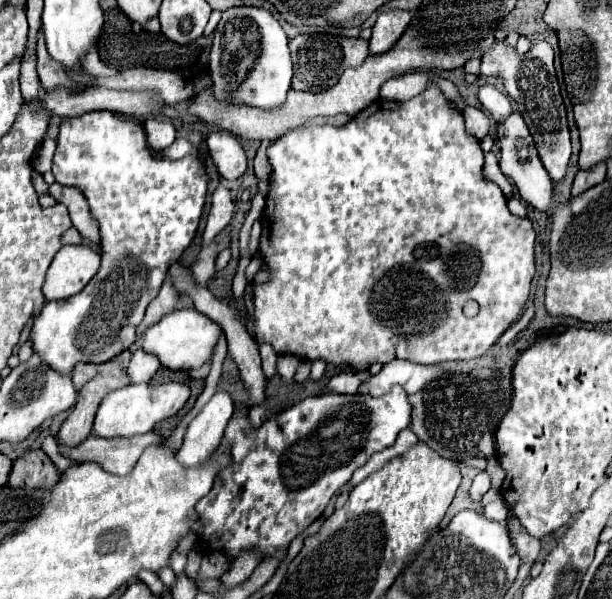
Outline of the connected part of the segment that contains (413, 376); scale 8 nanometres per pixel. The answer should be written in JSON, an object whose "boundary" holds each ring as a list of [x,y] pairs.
{"boundary":[[[392,360],[390,364],[384,364],[376,376],[370,376],[368,380],[364,380],[362,390],[358,390],[358,394],[382,396],[394,384],[400,384],[408,394],[414,394],[414,392],[422,390],[422,386],[426,386],[428,382],[432,382],[444,374],[446,374],[446,370],[442,370],[438,366],[424,366],[424,364],[406,362],[406,360]]]}

